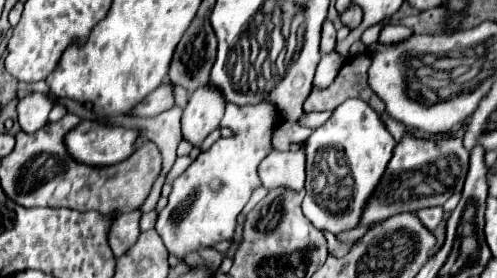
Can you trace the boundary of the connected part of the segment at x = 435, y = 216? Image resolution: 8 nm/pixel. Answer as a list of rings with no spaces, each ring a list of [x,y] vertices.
[[[442,207],[420,209],[420,211],[414,211],[414,215],[422,221],[422,225],[426,225],[426,229],[434,231],[434,229],[436,229],[436,225],[442,221]]]

